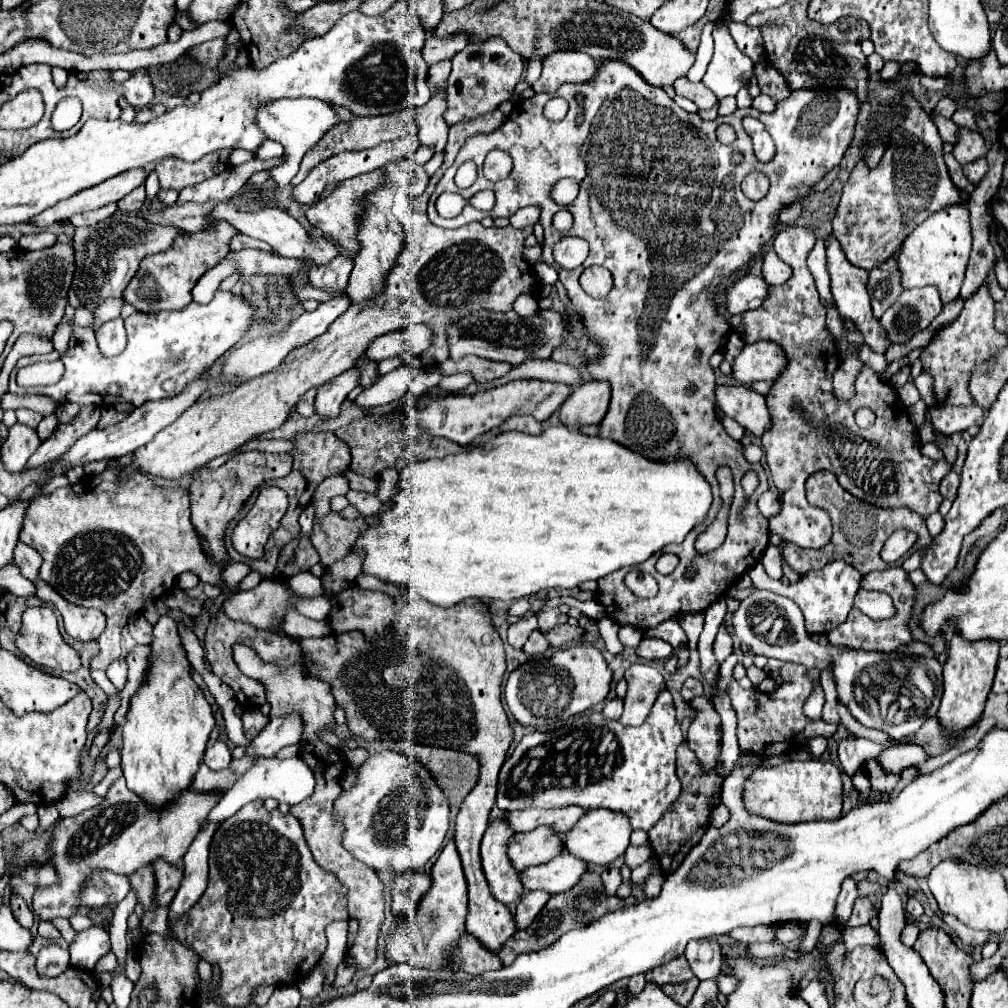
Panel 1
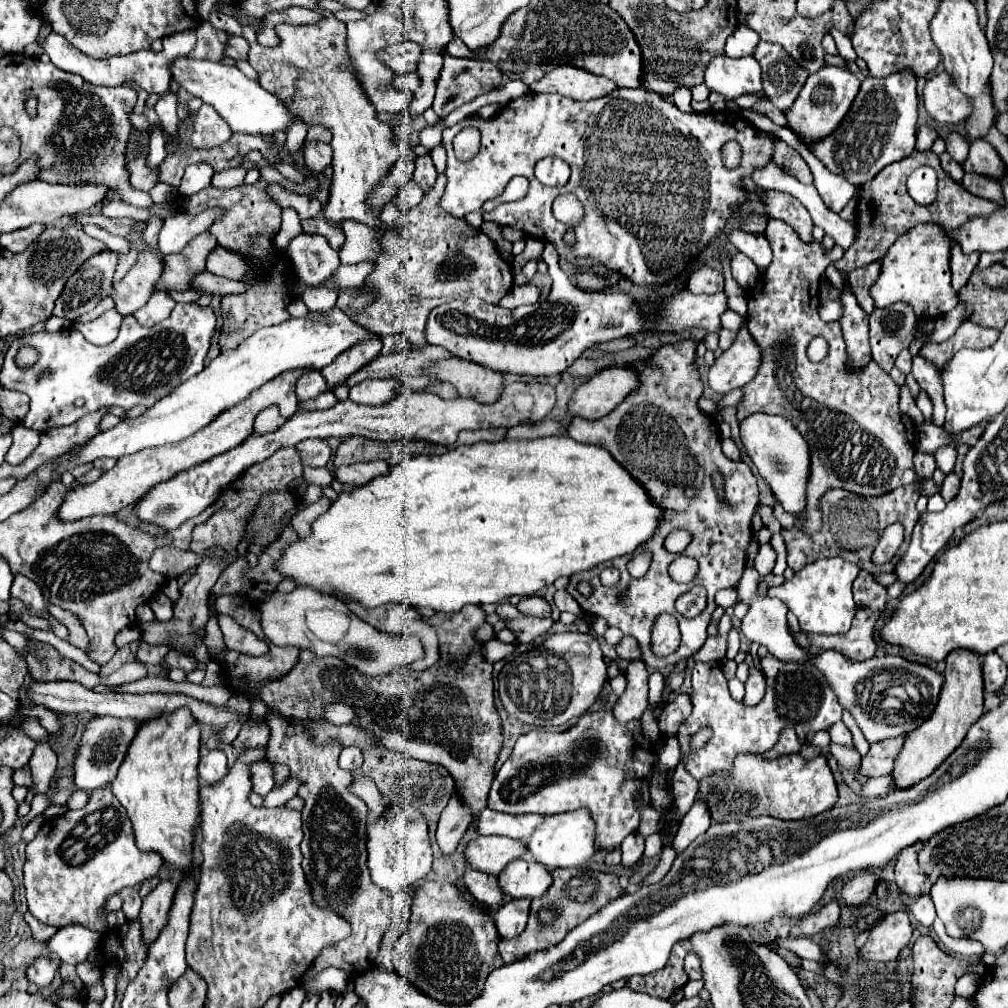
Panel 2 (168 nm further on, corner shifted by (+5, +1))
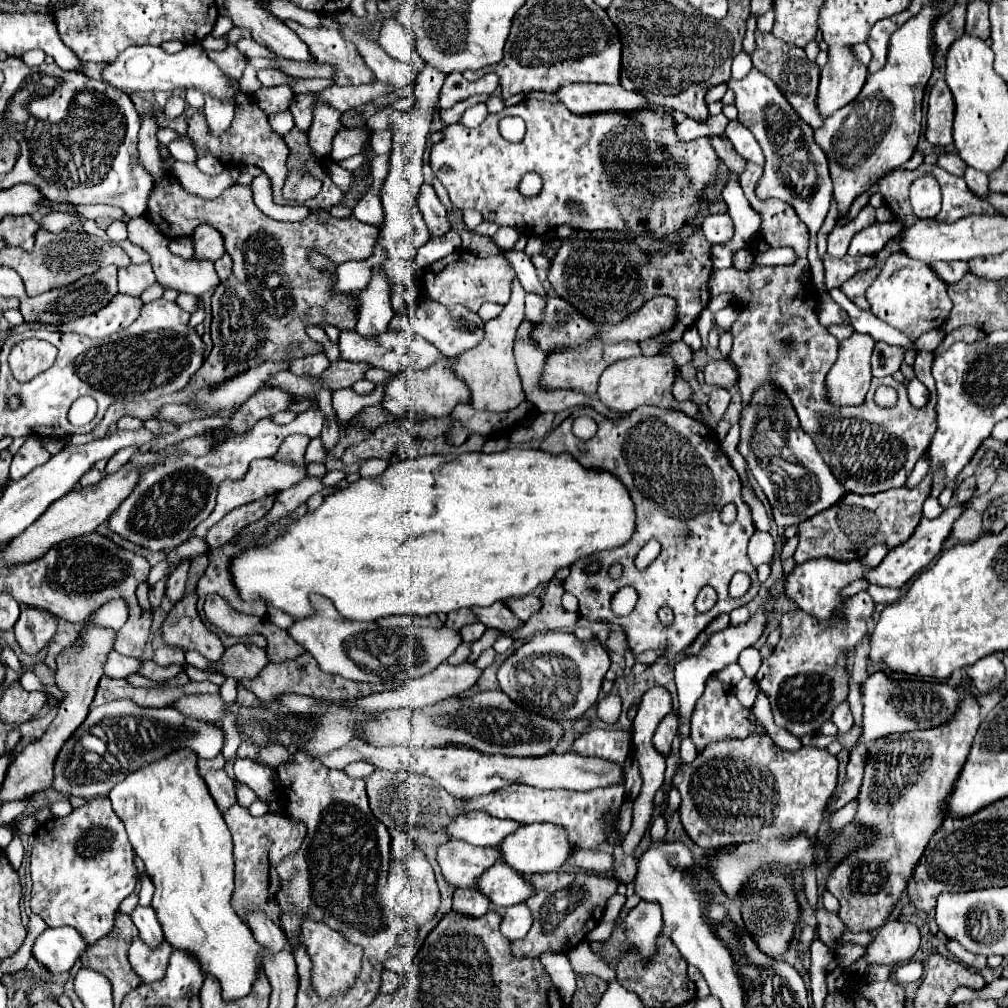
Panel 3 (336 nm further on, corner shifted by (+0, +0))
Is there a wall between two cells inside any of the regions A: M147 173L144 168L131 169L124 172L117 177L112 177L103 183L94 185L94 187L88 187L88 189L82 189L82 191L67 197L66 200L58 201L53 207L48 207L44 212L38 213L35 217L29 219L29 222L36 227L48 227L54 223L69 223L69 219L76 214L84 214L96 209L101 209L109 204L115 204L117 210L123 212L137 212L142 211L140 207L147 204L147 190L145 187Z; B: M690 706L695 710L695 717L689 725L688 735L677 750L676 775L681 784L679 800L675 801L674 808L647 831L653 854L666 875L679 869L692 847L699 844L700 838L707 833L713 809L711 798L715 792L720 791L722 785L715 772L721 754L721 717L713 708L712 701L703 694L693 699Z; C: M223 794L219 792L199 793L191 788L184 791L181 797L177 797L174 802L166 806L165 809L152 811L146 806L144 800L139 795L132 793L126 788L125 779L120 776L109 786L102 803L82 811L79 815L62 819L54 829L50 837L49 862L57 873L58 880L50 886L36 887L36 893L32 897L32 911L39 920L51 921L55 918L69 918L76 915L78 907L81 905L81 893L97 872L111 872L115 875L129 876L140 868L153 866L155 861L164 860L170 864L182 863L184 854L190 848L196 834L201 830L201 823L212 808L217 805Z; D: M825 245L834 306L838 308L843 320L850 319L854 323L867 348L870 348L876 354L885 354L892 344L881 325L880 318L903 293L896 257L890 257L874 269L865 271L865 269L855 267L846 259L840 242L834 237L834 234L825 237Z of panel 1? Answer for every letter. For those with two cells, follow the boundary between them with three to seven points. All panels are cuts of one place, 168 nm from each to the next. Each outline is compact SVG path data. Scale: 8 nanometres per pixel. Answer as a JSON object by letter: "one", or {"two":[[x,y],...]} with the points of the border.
{"A":{"two":[[144,184],[139,184],[115,204]]},"B":{"two":[[685,739],[687,746],[695,754],[697,764],[701,769],[705,773],[714,771]]},"C":"one","D":{"two":[[869,271],[865,287],[869,296],[872,313],[879,320]]}}

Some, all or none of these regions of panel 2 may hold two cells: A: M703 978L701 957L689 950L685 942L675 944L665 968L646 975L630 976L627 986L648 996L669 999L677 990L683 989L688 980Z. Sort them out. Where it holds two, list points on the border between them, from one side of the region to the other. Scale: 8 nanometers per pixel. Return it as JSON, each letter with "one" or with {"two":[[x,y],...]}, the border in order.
{"A":{"two":[[689,950],[683,958],[683,969],[688,979]]}}

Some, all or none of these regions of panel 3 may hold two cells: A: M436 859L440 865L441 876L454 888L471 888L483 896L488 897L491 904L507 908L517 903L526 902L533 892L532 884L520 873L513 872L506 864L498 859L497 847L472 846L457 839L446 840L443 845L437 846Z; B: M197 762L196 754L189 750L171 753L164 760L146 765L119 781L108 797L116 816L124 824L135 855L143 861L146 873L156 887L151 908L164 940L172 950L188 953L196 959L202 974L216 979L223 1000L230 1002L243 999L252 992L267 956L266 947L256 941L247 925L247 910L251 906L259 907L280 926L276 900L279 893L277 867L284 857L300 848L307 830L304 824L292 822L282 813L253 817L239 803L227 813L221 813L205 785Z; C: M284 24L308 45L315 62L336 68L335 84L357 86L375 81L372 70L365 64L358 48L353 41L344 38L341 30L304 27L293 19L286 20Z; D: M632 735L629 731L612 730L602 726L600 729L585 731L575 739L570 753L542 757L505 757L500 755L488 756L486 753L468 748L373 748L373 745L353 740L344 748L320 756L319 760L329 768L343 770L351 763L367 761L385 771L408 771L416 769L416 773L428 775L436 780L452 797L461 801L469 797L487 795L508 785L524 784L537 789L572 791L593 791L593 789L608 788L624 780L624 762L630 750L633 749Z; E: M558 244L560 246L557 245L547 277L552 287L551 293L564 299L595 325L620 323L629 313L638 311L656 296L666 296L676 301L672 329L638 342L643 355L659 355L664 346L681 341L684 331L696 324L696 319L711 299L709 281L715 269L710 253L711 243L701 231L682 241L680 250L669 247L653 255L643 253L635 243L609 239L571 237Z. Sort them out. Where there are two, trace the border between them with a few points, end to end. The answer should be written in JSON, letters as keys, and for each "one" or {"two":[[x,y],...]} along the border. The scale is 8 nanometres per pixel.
{"A":{"two":[[498,860],[486,868],[470,886]]},"B":{"two":[[223,813],[222,817],[231,837],[234,866],[234,888],[230,904],[245,922]]},"C":"one","D":{"two":[[571,751],[584,755],[608,758],[617,762],[622,767]]},"E":"one"}

